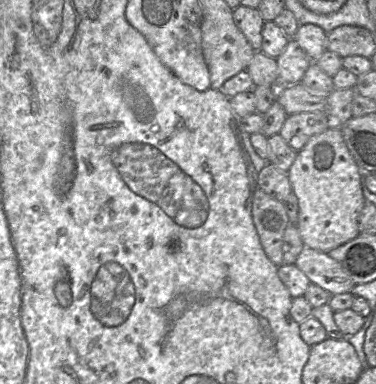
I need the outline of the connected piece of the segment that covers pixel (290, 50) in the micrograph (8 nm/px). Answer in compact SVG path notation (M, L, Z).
M293 38L288 40L285 49L276 58L276 61L278 67L276 88L300 83L306 70L313 62Z

